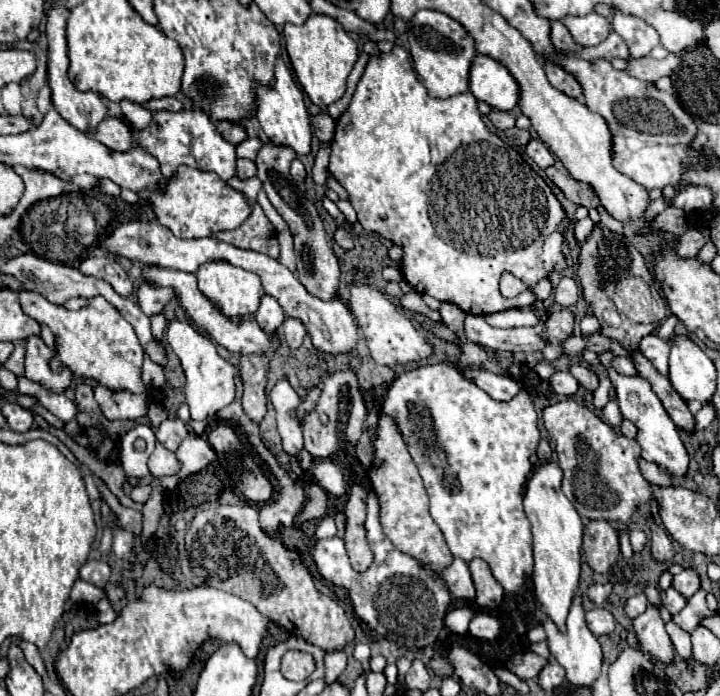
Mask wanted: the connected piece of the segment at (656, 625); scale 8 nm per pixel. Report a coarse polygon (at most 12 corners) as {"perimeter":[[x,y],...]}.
{"perimeter":[[656,607],[632,629],[644,653],[674,665],[674,647]]}

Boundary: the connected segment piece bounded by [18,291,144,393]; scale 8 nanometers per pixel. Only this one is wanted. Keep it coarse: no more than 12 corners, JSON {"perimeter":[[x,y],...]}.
{"perimeter":[[20,291],[56,333],[52,369],[144,391],[144,351],[104,297],[70,311]]}

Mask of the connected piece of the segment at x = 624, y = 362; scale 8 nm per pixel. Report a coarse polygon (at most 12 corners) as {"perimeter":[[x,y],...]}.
{"perimeter":[[616,357],[614,369],[628,377],[638,375],[632,359]]}

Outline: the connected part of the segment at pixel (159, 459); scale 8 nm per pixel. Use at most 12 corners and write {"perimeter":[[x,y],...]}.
{"perimeter":[[156,445],[148,465],[154,477],[176,475],[176,453]]}

